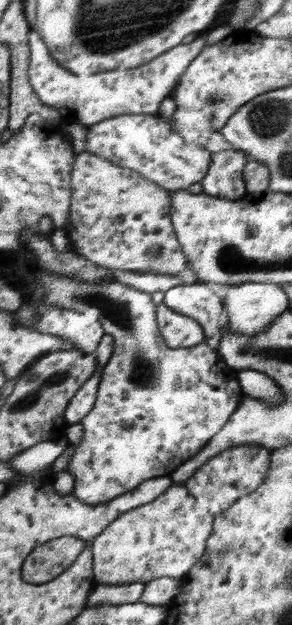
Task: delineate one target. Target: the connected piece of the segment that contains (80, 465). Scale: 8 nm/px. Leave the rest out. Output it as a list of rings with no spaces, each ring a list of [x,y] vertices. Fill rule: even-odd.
[[[43,268],[31,269],[26,277],[29,276],[29,287],[35,291],[30,296],[45,304],[55,304],[63,310],[95,317],[100,320],[104,332],[113,337],[114,348],[100,375],[93,409],[80,421],[84,427],[82,440],[71,452],[65,469],[75,478],[72,493],[85,503],[105,503],[135,490],[148,479],[170,476],[173,470],[204,449],[241,403],[243,393],[238,380],[239,371],[229,367],[219,353],[204,342],[188,348],[166,346],[150,293],[117,280],[80,282],[71,276],[47,272]]]

